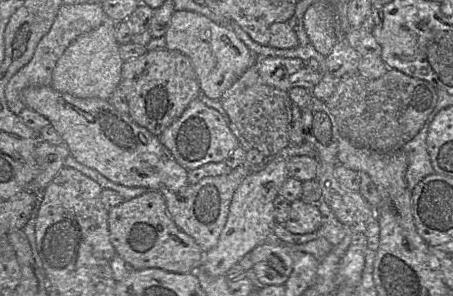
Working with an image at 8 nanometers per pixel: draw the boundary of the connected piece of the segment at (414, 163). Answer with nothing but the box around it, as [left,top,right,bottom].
[403,116,435,190]

